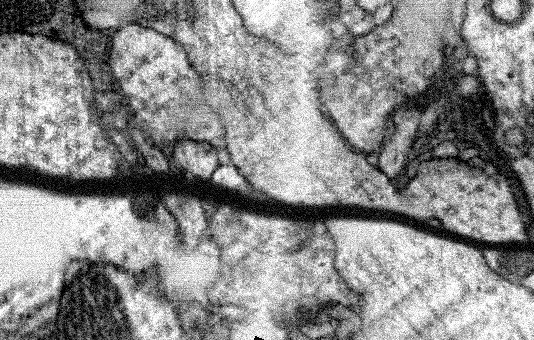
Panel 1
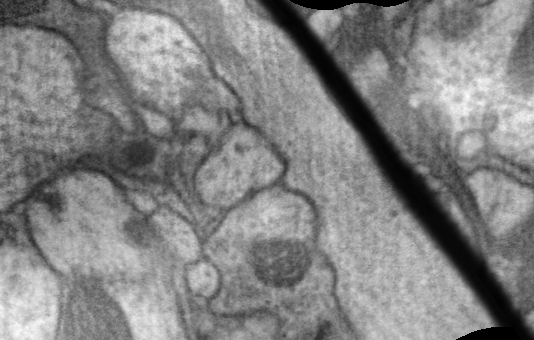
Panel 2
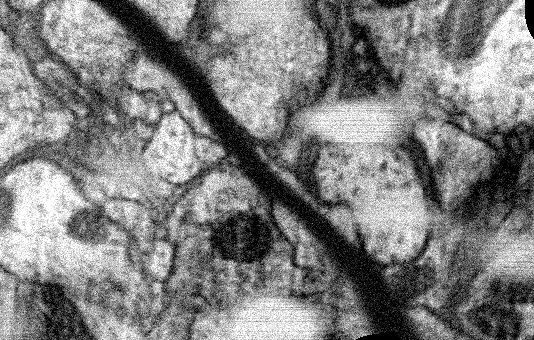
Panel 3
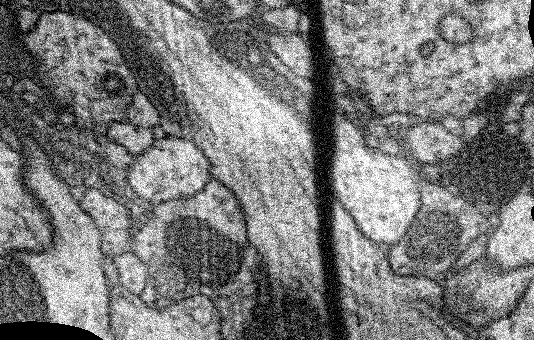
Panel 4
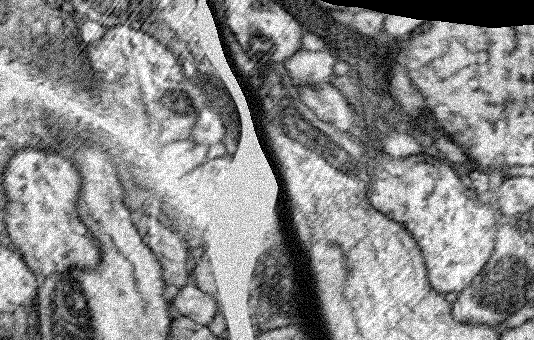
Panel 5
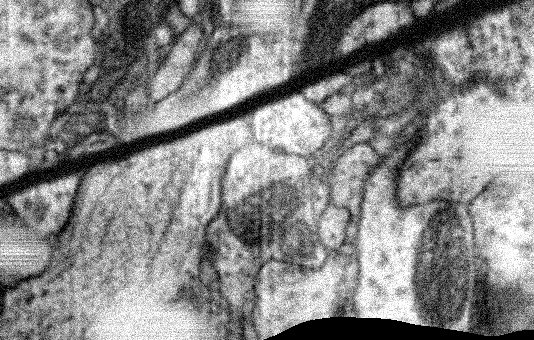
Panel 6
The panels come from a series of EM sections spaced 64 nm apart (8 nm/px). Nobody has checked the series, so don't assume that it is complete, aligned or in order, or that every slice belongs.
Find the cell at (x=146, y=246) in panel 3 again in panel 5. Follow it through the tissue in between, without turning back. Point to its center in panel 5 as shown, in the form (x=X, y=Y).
(x=170, y=251)

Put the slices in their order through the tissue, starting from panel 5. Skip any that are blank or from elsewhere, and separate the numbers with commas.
5, 4, 6, 2, 1, 3

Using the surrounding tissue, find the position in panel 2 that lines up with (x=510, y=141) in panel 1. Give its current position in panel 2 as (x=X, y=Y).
(x=463, y=152)

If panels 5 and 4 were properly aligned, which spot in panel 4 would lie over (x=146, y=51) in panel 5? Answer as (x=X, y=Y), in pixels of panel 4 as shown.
(x=90, y=35)

